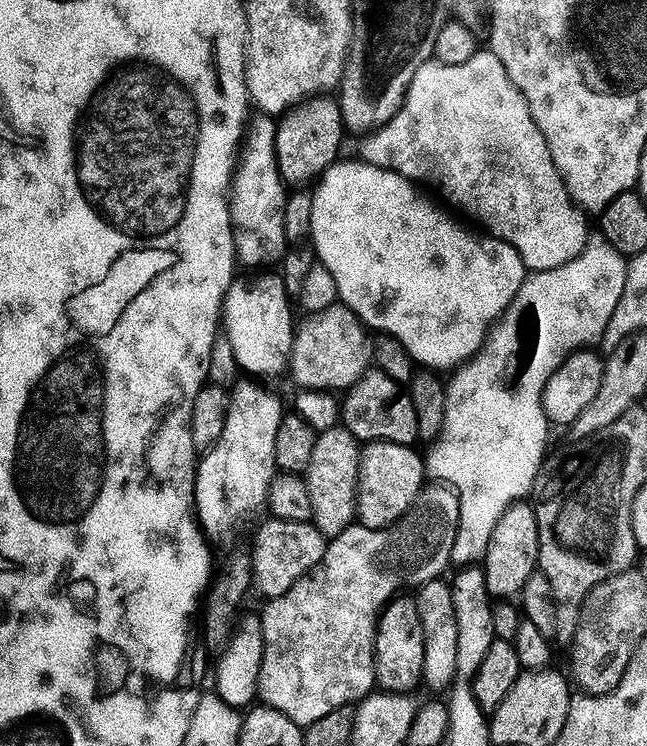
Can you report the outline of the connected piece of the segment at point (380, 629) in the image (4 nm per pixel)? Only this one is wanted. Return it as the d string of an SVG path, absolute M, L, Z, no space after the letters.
M401 594L389 601L376 622L376 637L372 647L376 684L386 692L411 693L411 688L421 683L423 657L422 614L418 614L415 595Z

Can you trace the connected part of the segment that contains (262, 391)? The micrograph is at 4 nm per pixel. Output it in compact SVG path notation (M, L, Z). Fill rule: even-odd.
M240 378L231 385L226 426L222 426L222 434L218 442L214 442L214 446L199 457L196 465L194 511L205 537L208 537L211 532L226 532L226 528L232 526L236 516L240 516L240 520L236 522L237 526L234 526L234 530L230 530L231 536L235 537L245 524L253 519L250 515L250 508L259 513L267 505L268 488L272 484L273 476L278 472L275 462L275 439L278 435L279 424L286 415L286 408L280 405L279 398L270 389L263 388L260 384L263 383L252 378Z

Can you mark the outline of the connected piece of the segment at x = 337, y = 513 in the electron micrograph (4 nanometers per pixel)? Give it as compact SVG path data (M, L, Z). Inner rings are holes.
M342 424L317 433L304 477L310 491L311 521L327 539L337 536L355 521L360 450L360 442Z

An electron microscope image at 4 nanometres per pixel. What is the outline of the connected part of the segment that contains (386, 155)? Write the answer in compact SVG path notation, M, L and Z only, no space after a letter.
M477 50L472 57L466 59L466 62L457 65L444 65L433 58L428 63L418 66L418 70L414 74L414 82L410 82L410 86L406 90L406 98L402 102L398 114L394 114L394 118L390 118L390 122L386 122L375 132L365 135L361 140L364 141L360 144L359 159L363 163L377 164L380 168L388 168L390 171L402 174L406 179L419 182L421 185L433 184L450 203L457 204L466 215L473 216L487 235L496 236L502 242L514 246L514 250L518 250L518 254L522 258L525 269L541 272L550 270L554 266L562 266L566 262L570 262L570 258L574 258L586 246L590 235L589 217L583 210L576 207L575 202L570 198L570 194L562 182L562 174L558 174L558 166L554 166L554 158L550 158L550 146L546 146L546 138L542 138L542 130L538 130L538 126L530 114L530 106L526 102L526 98L518 90L518 86L514 86L510 82L510 74L506 74L506 66L502 66L500 59L491 50L484 50L484 52Z

